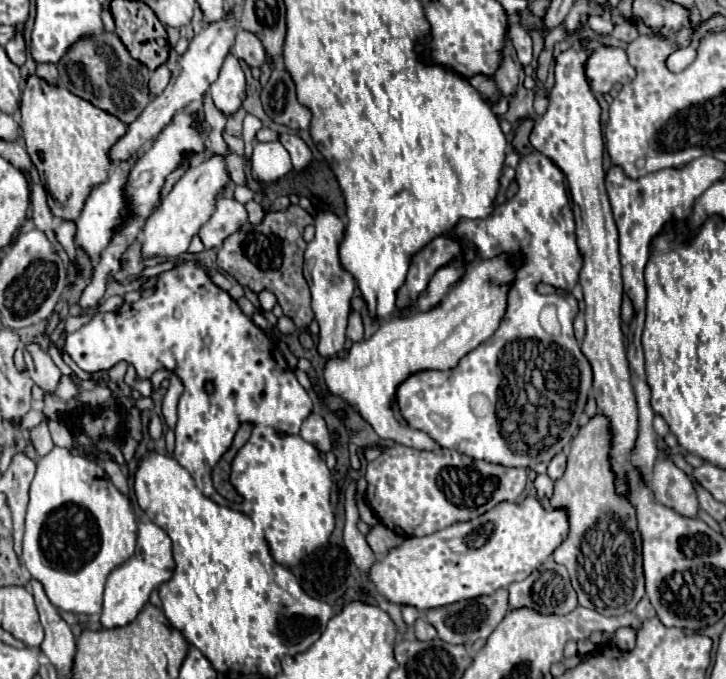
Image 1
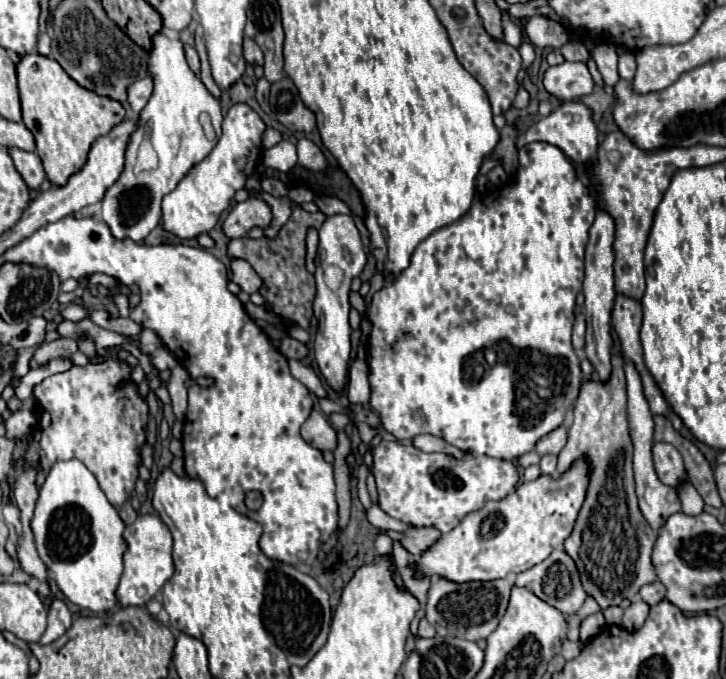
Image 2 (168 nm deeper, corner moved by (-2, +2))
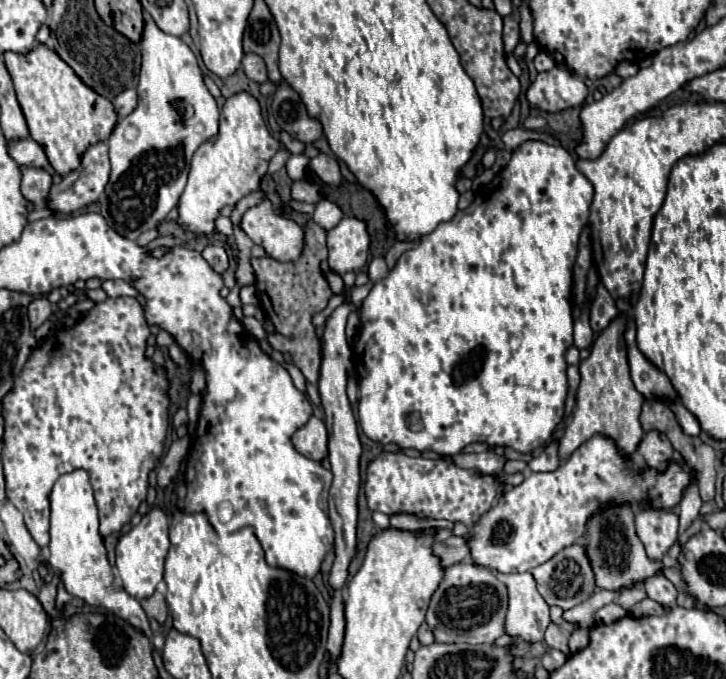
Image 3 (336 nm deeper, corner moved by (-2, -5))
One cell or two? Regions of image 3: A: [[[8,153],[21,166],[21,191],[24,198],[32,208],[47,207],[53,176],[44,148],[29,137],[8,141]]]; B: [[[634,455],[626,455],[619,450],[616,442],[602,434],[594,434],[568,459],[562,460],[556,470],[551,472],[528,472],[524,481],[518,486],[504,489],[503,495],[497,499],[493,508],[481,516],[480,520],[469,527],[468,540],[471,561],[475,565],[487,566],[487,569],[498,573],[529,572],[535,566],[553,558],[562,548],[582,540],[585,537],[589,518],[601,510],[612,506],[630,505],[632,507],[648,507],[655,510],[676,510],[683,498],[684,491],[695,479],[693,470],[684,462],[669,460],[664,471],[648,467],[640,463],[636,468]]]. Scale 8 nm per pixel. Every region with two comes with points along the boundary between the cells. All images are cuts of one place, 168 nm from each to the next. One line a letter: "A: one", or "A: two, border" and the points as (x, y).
A: two, border (21, 167), (27, 165), (45, 168), (49, 171)
B: one

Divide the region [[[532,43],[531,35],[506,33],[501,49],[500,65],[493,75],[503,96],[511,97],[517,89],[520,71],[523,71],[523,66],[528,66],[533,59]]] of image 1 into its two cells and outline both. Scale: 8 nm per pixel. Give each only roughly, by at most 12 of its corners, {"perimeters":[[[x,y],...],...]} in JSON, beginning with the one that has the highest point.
{"perimeters":[[[506,33],[493,78],[503,96],[511,97],[523,66]],[[510,35],[518,61],[531,63],[531,35]]]}

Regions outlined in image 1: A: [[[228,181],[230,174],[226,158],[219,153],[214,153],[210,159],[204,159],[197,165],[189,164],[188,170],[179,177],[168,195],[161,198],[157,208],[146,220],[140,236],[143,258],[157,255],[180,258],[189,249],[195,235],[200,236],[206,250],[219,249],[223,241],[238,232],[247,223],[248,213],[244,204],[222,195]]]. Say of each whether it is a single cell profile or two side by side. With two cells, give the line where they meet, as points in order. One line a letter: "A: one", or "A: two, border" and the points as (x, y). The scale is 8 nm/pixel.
A: two, border (222, 196), (220, 195), (215, 200), (213, 213), (197, 234)

